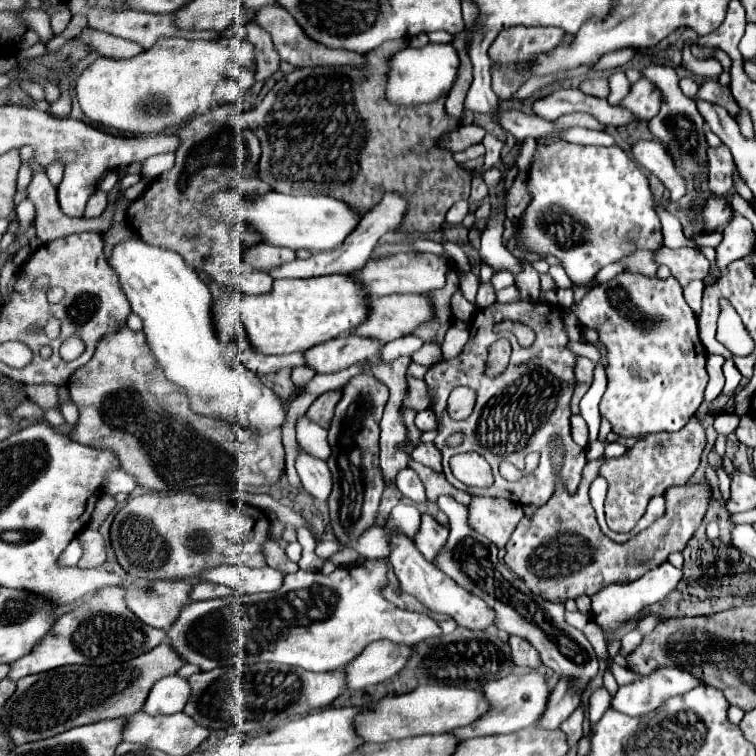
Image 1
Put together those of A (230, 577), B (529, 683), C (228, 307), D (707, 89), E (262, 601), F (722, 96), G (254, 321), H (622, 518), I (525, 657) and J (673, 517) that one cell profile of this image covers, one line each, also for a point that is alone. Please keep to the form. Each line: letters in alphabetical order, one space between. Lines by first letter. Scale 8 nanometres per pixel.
A
B
C G
D F
E
H
I
J

